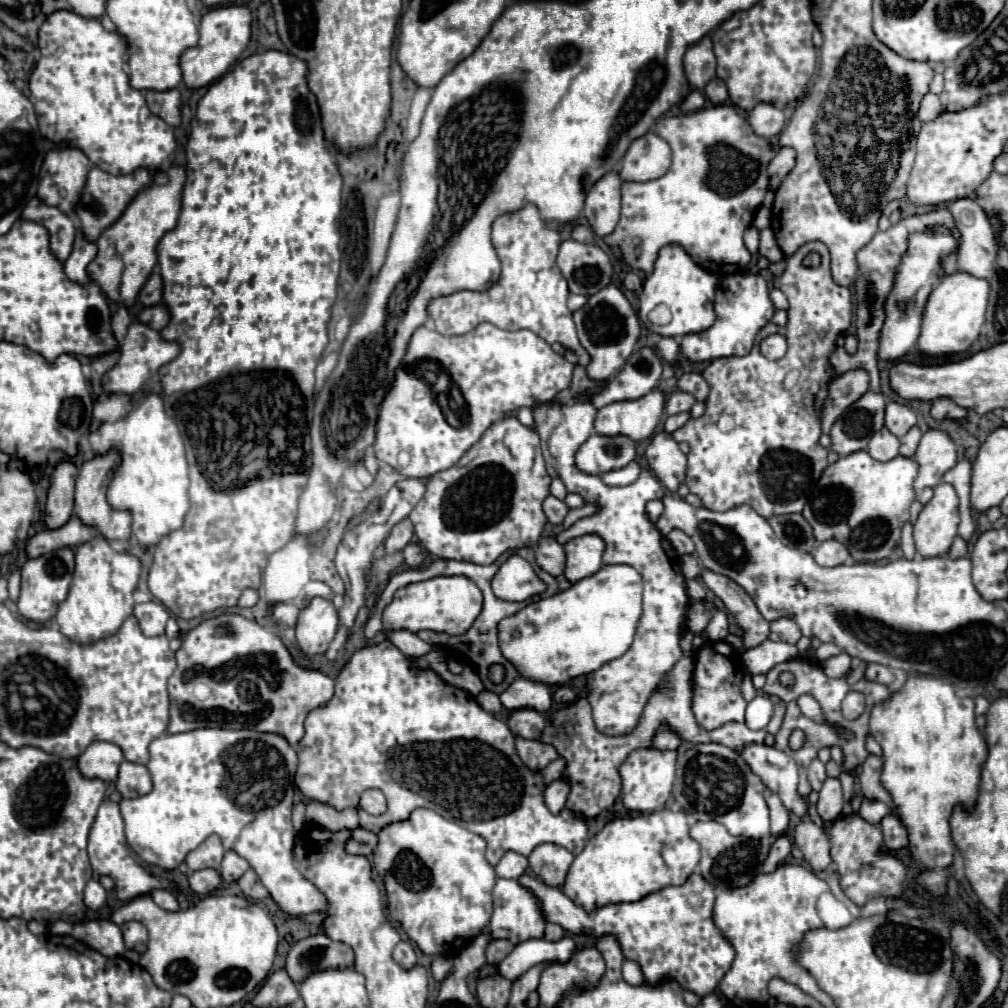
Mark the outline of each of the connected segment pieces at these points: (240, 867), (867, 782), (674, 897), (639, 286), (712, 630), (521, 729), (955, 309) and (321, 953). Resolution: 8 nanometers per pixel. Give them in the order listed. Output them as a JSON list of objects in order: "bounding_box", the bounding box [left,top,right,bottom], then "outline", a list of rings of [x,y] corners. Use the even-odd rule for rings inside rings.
[{"bounding_box":[219,850,249,882],"outline":[[[233,850],[225,852],[225,858],[223,858],[221,868],[219,868],[221,878],[223,878],[225,882],[235,882],[235,880],[239,880],[247,870],[249,870],[249,862],[247,862],[245,858],[241,858],[241,856],[239,856],[237,852],[233,852]]]},{"bounding_box":[859,754,891,802],"outline":[[[869,754],[865,764],[861,764],[859,786],[861,786],[861,792],[863,792],[865,798],[877,798],[881,802],[891,802],[889,792],[879,782],[881,770],[883,770],[883,758]]]},{"bounding_box":[517,872,735,996],"outline":[[[693,872],[693,876],[689,876],[685,884],[661,888],[637,902],[607,904],[591,912],[585,912],[581,906],[577,906],[571,898],[563,894],[561,888],[551,888],[533,876],[523,874],[517,882],[529,888],[533,896],[541,900],[541,912],[545,912],[545,920],[561,924],[567,932],[591,932],[595,938],[601,938],[603,934],[615,934],[621,942],[625,958],[641,964],[645,982],[649,984],[661,982],[663,978],[673,978],[681,984],[683,990],[691,990],[697,996],[713,994],[719,980],[725,976],[735,958],[733,946],[717,930],[711,918],[715,888],[701,874]],[[693,894],[699,896],[699,904],[691,902]]]},{"bounding_box":[623,272,643,294],"outline":[[[629,272],[629,274],[625,276],[625,280],[623,280],[623,286],[625,286],[629,292],[639,294],[639,292],[643,290],[643,280],[641,280],[641,276],[639,276],[637,272]]]},{"bounding_box":[705,610,729,642],"outline":[[[717,610],[715,616],[711,618],[711,622],[707,624],[705,632],[707,632],[707,636],[709,636],[713,642],[717,642],[717,640],[725,640],[727,634],[729,634],[729,632],[727,632],[727,626],[729,626],[729,622],[727,622],[727,614],[721,612],[721,610]]]},{"bounding_box":[509,708,545,738],"outline":[[[533,708],[515,710],[509,718],[509,728],[515,736],[539,738],[543,728],[545,728],[545,714],[533,710]]]},{"bounding_box":[919,272,991,354],"outline":[[[953,272],[943,276],[939,286],[931,292],[925,312],[923,312],[923,326],[919,336],[919,350],[925,354],[963,354],[971,348],[971,344],[979,338],[981,326],[985,322],[985,308],[989,300],[991,284],[985,278],[969,276],[967,272]]]},{"bounding_box":[285,932,353,984],"outline":[[[319,932],[299,940],[285,960],[285,970],[295,984],[301,984],[305,976],[321,972],[325,968],[351,968],[353,950],[343,942],[329,940],[327,934]]]}]

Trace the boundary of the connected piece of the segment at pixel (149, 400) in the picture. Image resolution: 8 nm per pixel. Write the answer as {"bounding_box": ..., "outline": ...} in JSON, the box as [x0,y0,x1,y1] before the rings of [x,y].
{"bounding_box":[89,394,189,546],"outline":[[[159,394],[147,396],[121,420],[113,424],[107,422],[91,432],[89,442],[97,454],[105,454],[111,448],[121,452],[123,460],[109,484],[107,498],[113,508],[131,510],[133,536],[141,546],[153,546],[171,530],[183,526],[189,512],[189,468],[181,432],[175,420],[167,416],[163,398]]]}

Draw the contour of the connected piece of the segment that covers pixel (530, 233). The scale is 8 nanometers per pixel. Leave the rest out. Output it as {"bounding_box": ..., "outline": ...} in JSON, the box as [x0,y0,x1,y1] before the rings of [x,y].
{"bounding_box":[429,204,589,364],"outline":[[[527,204],[517,212],[507,212],[497,216],[493,222],[493,248],[501,262],[501,276],[493,288],[485,292],[453,292],[449,296],[439,296],[429,300],[429,318],[435,330],[453,336],[465,334],[483,322],[491,322],[503,330],[531,330],[545,342],[561,342],[565,348],[585,356],[589,364],[589,354],[577,340],[573,316],[567,308],[567,280],[555,264],[555,256],[561,244],[559,230],[541,220],[537,206]]]}

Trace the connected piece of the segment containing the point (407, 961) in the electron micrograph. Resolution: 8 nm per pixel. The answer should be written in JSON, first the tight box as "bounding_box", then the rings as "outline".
{"bounding_box":[393,942,417,968],"outline":[[[399,942],[395,946],[395,952],[393,952],[393,958],[397,964],[401,964],[403,968],[413,968],[417,964],[417,956],[415,956],[415,950],[409,942]]]}

